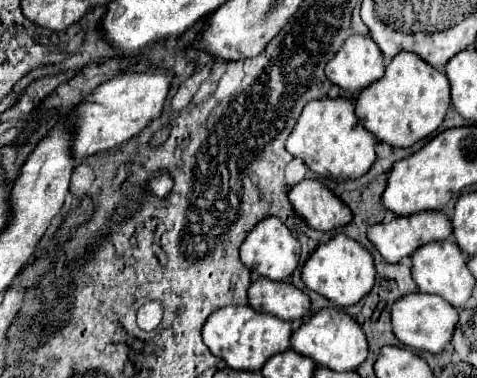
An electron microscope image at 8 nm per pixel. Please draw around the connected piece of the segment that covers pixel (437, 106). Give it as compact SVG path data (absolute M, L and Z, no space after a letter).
M400 52L386 66L380 80L364 88L356 100L356 116L368 132L390 146L408 148L414 142L430 136L442 124L450 106L450 84L446 74L424 64L412 52Z

